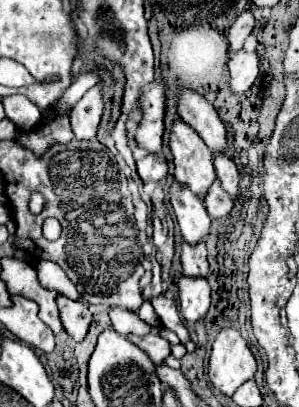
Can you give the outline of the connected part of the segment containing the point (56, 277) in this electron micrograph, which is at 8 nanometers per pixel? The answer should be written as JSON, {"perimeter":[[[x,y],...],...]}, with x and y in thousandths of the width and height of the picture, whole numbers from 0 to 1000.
{"perimeter":[[[127,639],[117,658],[127,688],[147,705],[187,710],[241,737],[271,737],[254,700],[187,646],[161,639]]]}

